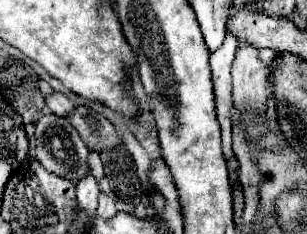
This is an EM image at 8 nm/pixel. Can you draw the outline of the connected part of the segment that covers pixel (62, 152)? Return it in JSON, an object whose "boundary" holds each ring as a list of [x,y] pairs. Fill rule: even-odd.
{"boundary":[[[56,114],[40,118],[40,122],[36,124],[36,156],[38,156],[38,162],[50,174],[56,174],[58,178],[68,178],[70,182],[78,182],[80,178],[84,178],[84,174],[90,172],[88,146],[84,146],[82,138],[76,134],[76,128],[66,118]]]}

